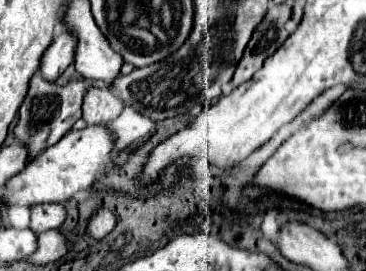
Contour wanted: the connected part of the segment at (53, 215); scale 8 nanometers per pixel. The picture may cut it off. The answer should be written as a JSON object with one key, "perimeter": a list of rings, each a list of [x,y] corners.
{"perimeter":[[[46,203],[32,207],[32,221],[30,229],[40,235],[50,229],[60,229],[66,221],[66,207],[62,203]]]}

